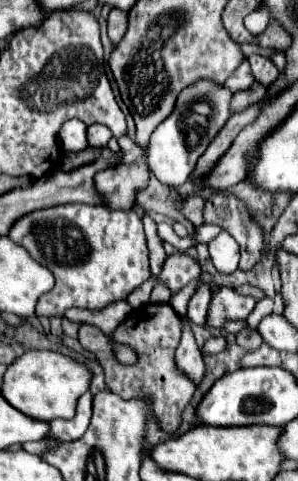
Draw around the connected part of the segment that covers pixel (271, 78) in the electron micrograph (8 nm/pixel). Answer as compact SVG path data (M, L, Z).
M251 55L251 57L247 57L247 61L249 61L249 65L251 65L251 71L253 71L255 79L257 79L261 85L269 87L269 85L273 85L273 83L277 81L279 71L277 71L277 67L275 67L275 63L273 63L271 59L265 59L265 57L261 57L261 55Z

